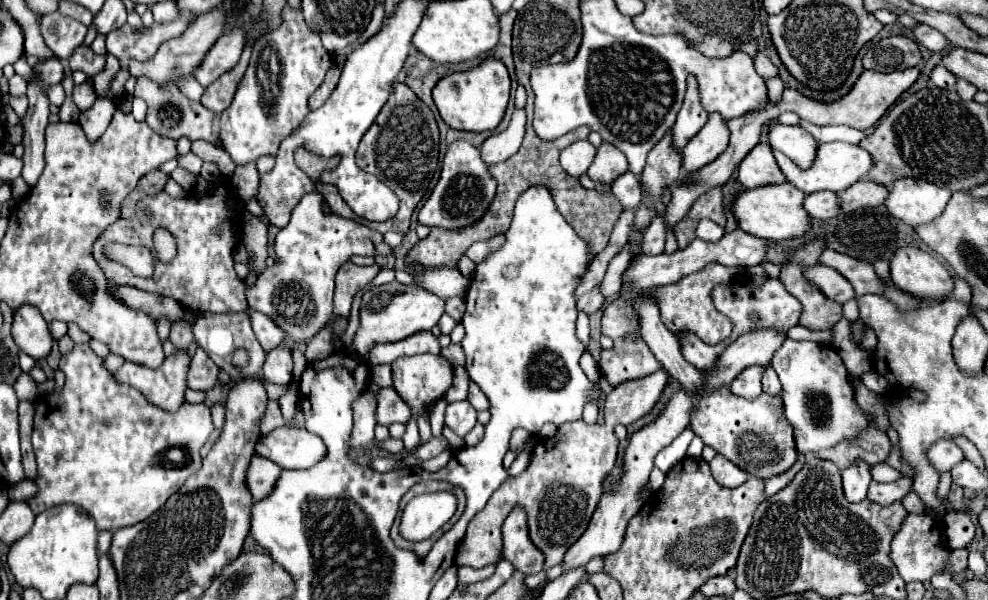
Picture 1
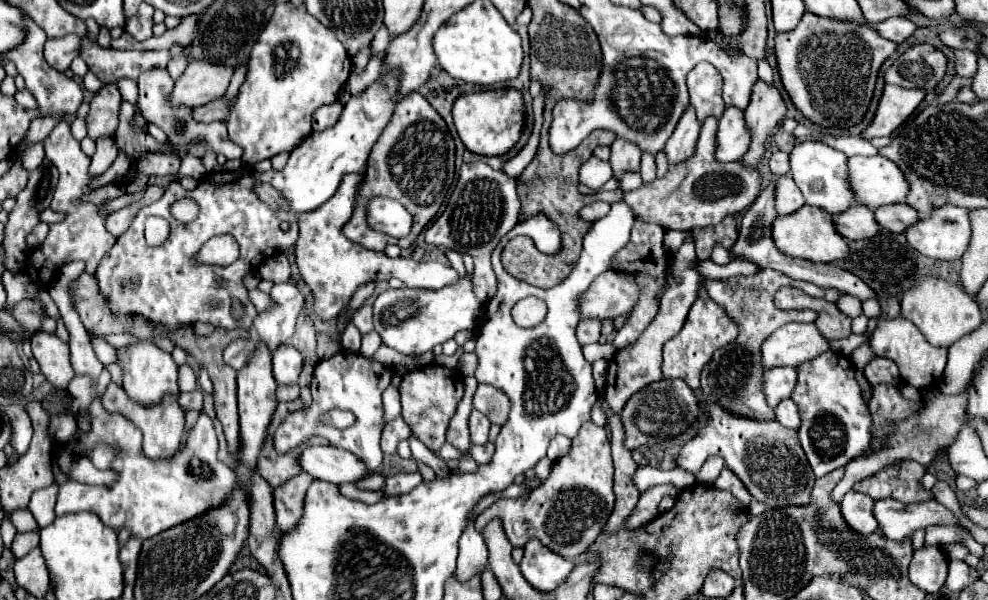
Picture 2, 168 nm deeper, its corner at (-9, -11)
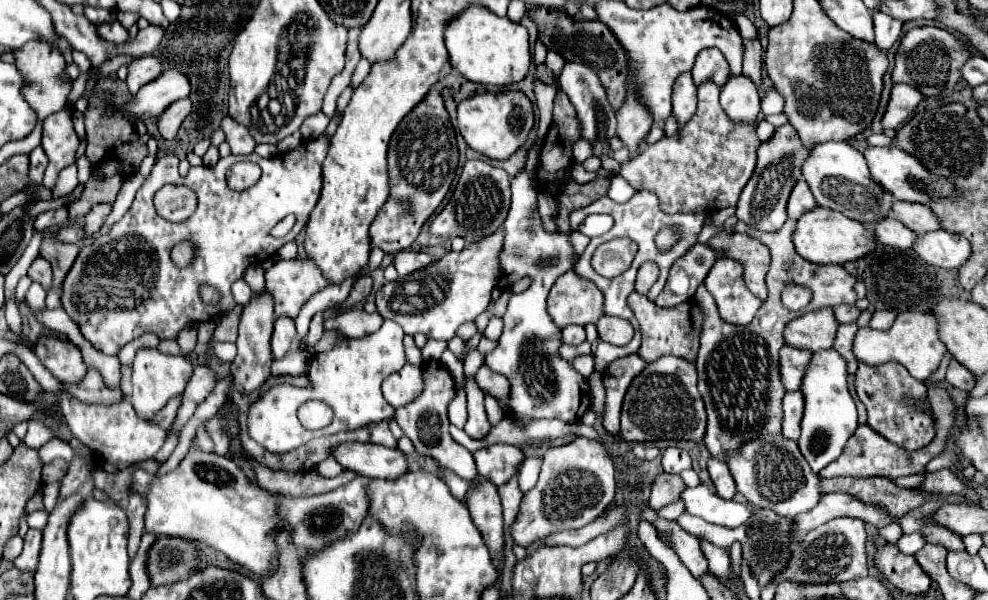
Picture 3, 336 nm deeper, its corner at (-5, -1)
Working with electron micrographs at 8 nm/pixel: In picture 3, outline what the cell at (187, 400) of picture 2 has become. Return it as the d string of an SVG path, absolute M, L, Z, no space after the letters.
M175 397L175 399L171 399L155 417L153 417L153 423L157 423L157 425L161 425L161 429L169 429L171 427L171 423L175 421L175 415L177 415L177 409L179 409L179 405L181 405L181 397Z

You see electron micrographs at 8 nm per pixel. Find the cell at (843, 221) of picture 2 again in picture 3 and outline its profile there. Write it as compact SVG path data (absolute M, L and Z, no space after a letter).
M893 217L879 221L873 231L875 231L875 237L879 243L889 245L889 247L899 249L899 251L913 249L913 243L917 239L917 235L913 231L909 231L901 221L897 221Z

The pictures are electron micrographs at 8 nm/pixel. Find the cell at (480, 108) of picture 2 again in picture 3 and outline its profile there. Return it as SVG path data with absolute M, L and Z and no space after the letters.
M501 91L501 93L485 93L473 95L459 103L457 107L457 123L467 145L489 157L489 159L509 159L519 147L523 147L533 131L535 115L533 105L521 91Z

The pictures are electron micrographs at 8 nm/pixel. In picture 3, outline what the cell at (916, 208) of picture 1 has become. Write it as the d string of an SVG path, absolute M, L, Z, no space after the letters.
M941 229L927 235L919 235L915 243L915 253L933 267L957 271L969 259L971 245L961 235L953 235Z

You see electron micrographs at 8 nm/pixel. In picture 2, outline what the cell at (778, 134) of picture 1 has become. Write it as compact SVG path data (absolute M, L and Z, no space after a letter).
M799 141L795 143L789 161L791 161L791 175L797 187L801 189L807 205L821 207L831 215L841 213L851 205L855 205L853 193L849 193L847 185L847 157L841 151L835 151L821 141Z

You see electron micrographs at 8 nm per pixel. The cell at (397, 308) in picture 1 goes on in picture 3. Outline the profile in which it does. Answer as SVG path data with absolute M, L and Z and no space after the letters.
M499 229L481 241L467 243L463 251L449 251L429 267L385 283L375 297L377 311L383 319L399 323L407 335L423 333L427 339L449 341L459 325L475 321L489 307L491 293L501 279L499 253L503 241L505 235Z

